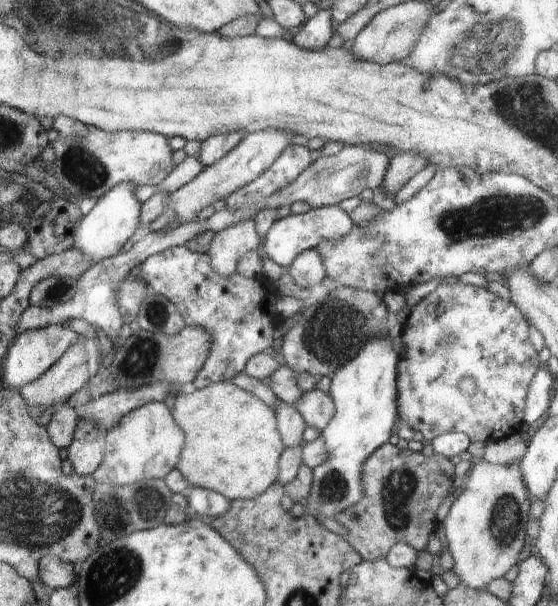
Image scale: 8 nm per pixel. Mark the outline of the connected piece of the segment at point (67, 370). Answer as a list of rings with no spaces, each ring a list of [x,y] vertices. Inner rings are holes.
[[[79,337],[79,342],[75,346],[66,350],[66,353],[42,375],[34,381],[27,382],[19,390],[23,394],[23,399],[31,405],[45,409],[55,405],[60,407],[78,391],[83,391],[86,383],[101,369],[101,350],[98,337]]]

